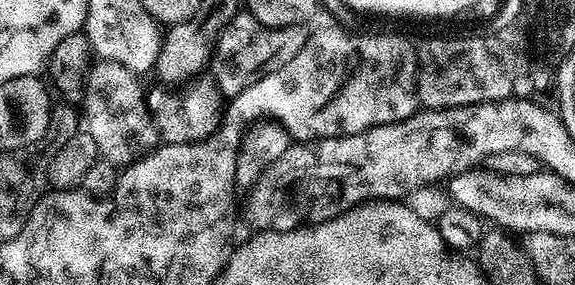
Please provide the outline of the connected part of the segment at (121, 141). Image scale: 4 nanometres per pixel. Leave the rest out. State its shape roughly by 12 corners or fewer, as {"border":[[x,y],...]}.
{"border":[[88,70],[82,121],[97,154],[127,167],[158,144],[141,78]]}

